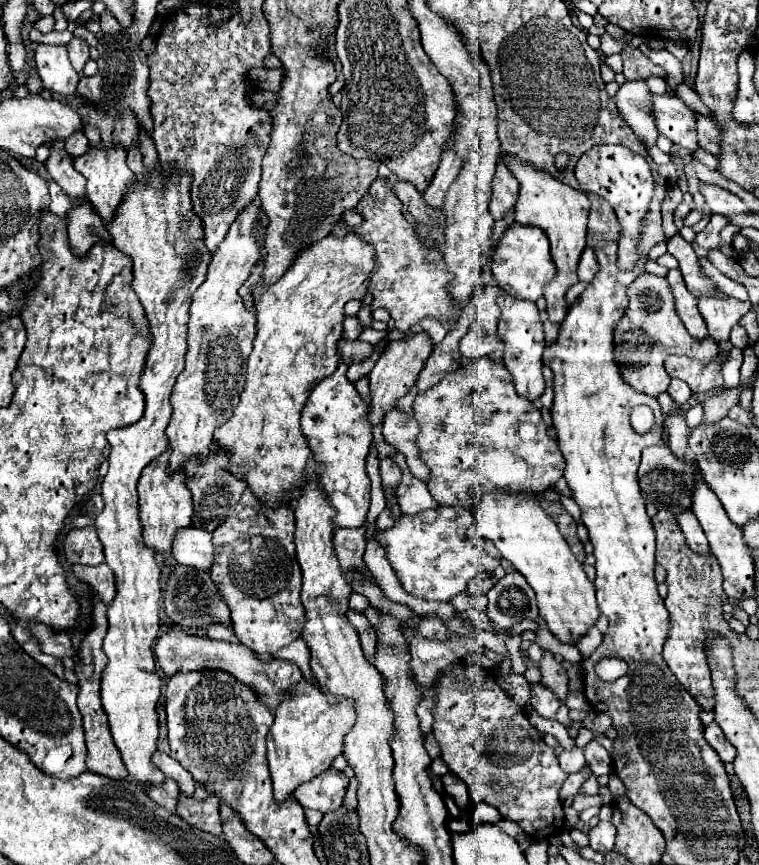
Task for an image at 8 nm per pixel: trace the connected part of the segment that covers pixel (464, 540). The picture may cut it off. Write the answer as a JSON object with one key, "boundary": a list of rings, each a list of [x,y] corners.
{"boundary":[[[438,507],[424,513],[400,515],[394,527],[376,531],[378,545],[386,551],[402,589],[426,601],[450,601],[454,595],[466,591],[466,583],[480,571],[480,549],[484,537],[476,529],[476,519],[462,507]]]}

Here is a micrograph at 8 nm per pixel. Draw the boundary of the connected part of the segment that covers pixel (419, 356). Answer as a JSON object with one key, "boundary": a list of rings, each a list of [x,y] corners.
{"boundary":[[[420,331],[420,333],[412,333],[406,339],[398,339],[398,341],[390,341],[386,351],[382,353],[382,357],[378,359],[378,363],[374,365],[374,369],[370,371],[370,395],[372,395],[372,407],[368,411],[368,419],[372,425],[382,423],[386,411],[390,411],[396,401],[408,393],[408,389],[416,383],[418,373],[422,371],[430,351],[432,351],[432,341],[428,337],[428,333]]]}

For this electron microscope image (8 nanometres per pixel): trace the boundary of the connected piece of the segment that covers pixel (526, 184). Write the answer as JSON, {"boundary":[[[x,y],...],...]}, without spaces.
{"boundary":[[[504,157],[514,177],[520,181],[522,197],[516,203],[516,221],[522,225],[536,225],[540,227],[550,239],[550,253],[556,265],[556,277],[544,287],[546,299],[546,313],[554,325],[560,325],[568,313],[566,291],[576,285],[578,279],[578,261],[586,247],[586,221],[590,211],[590,201],[582,191],[576,191],[564,185],[558,179],[552,179],[548,173],[534,169],[532,165],[524,165],[520,159]]]}

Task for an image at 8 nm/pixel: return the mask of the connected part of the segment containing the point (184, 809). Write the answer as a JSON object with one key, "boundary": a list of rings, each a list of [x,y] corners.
{"boundary":[[[180,795],[178,799],[178,815],[192,827],[200,831],[208,831],[212,835],[222,835],[222,819],[218,813],[220,799],[208,795],[204,801],[196,801],[192,797]]]}

